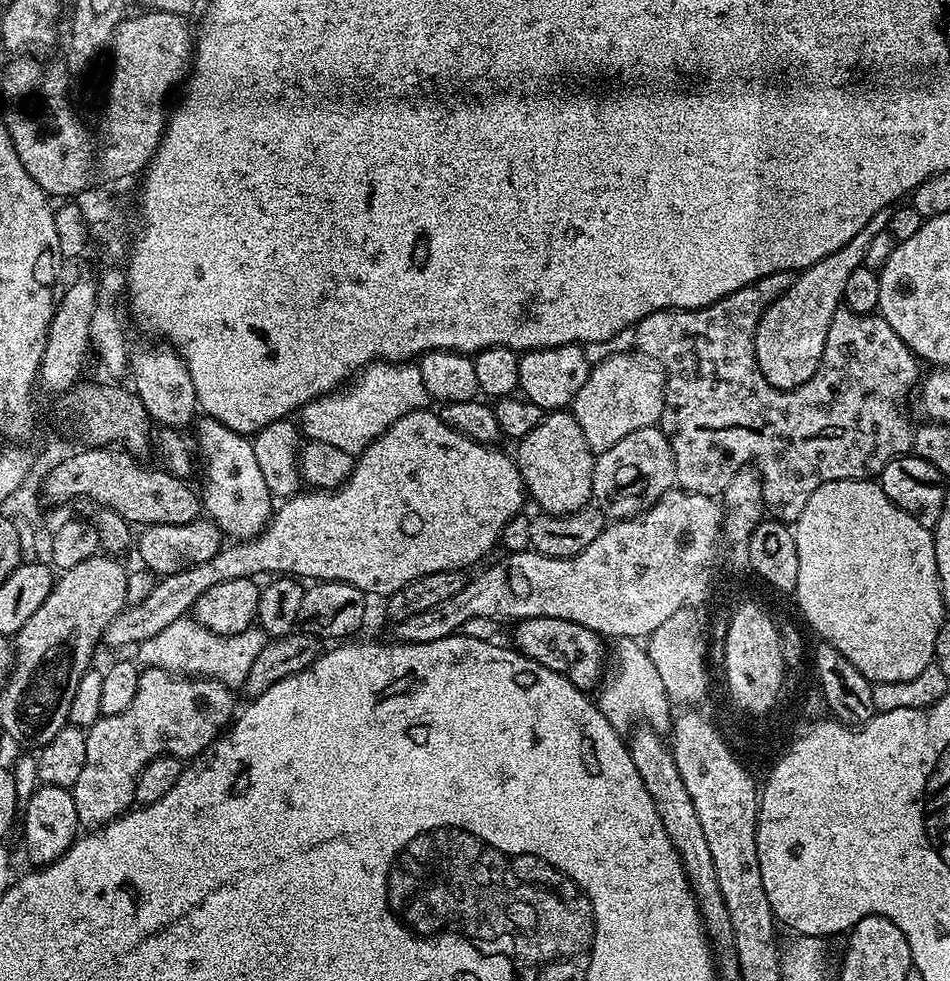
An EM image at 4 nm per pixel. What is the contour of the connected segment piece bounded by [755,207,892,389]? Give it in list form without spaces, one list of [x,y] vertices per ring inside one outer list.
[[[889,207],[878,210],[877,214],[874,214],[873,218],[870,218],[870,221],[866,222],[862,229],[854,234],[850,242],[846,242],[846,245],[842,246],[842,249],[820,259],[814,266],[803,269],[793,279],[791,286],[763,312],[755,332],[755,356],[763,377],[776,389],[795,389],[800,385],[804,385],[816,373],[821,354],[825,350],[826,335],[830,322],[843,301],[847,279],[850,278],[850,274],[855,269],[863,267],[865,254],[867,247],[870,246],[871,239],[874,238],[874,234],[887,231],[891,216],[892,211]]]

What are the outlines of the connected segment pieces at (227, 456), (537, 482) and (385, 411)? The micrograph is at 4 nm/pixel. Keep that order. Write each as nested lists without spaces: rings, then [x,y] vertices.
[[[201,415],[195,421],[195,428],[199,455],[201,452],[208,459],[204,468],[204,492],[202,488],[202,508],[207,519],[215,522],[225,537],[232,536],[228,538],[236,542],[259,536],[272,519],[274,497],[262,478],[253,441],[243,432],[222,426],[212,416]]]
[[[552,410],[540,419],[538,426],[530,430],[515,445],[514,459],[516,468],[524,483],[527,495],[537,504],[541,513],[549,516],[573,516],[576,512],[584,512],[587,504],[592,500],[592,479],[594,478],[594,466],[596,456],[586,446],[586,437],[582,434],[582,426],[572,417],[571,411]]]
[[[373,362],[360,369],[351,382],[334,392],[327,392],[299,409],[298,428],[308,440],[338,446],[353,458],[360,455],[386,429],[411,412],[423,412],[429,407],[430,397],[422,382],[419,367],[412,362]]]

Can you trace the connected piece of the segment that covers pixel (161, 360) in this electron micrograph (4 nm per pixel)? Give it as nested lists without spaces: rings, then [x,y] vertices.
[[[167,343],[148,344],[131,353],[130,381],[136,396],[146,406],[149,417],[157,425],[166,428],[187,429],[197,419],[198,405],[194,382],[190,382],[190,372],[184,360]]]

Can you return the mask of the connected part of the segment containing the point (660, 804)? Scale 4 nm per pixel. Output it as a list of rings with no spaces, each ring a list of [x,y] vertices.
[[[636,726],[627,737],[628,753],[642,778],[642,786],[646,786],[646,794],[654,798],[654,810],[658,810],[658,818],[680,855],[684,873],[696,895],[696,905],[700,911],[700,919],[704,922],[704,931],[717,945],[732,943],[732,919],[726,910],[726,902],[722,898],[722,890],[718,890],[718,878],[714,874],[714,858],[710,854],[710,842],[706,842],[706,833],[702,831],[702,822],[698,822],[698,810],[694,810],[694,802],[690,802],[690,794],[686,794],[686,782],[682,782],[682,774],[678,774],[678,766],[672,757],[672,749],[659,731],[647,726]]]

